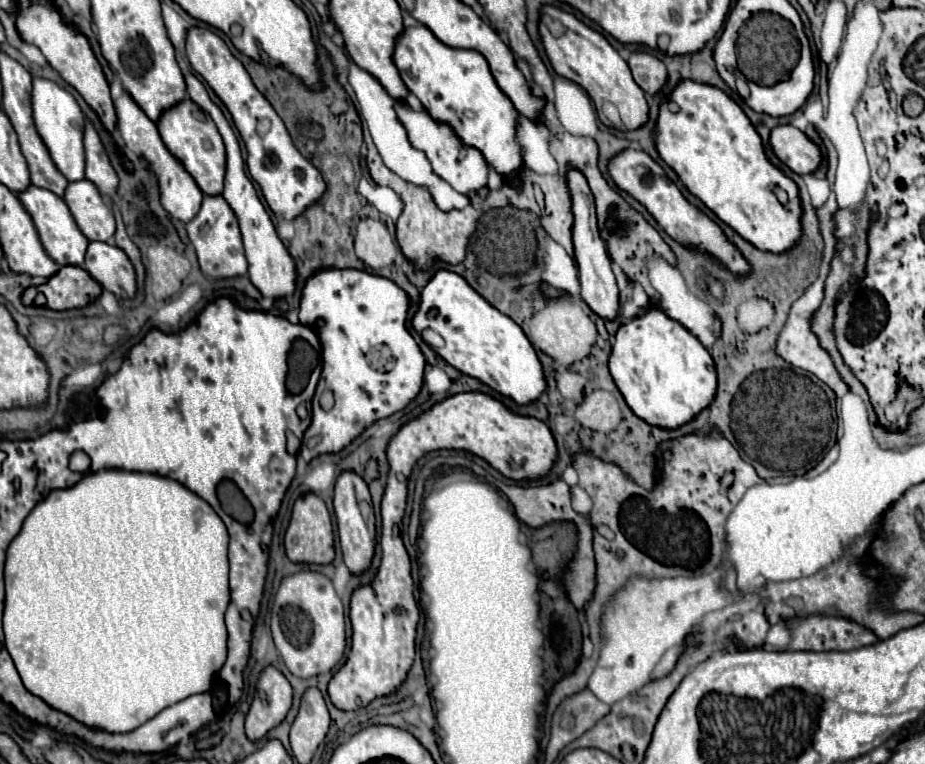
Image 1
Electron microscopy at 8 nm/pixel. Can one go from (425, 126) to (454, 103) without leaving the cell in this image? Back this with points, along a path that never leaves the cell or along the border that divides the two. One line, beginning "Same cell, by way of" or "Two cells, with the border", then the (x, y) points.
Two cells, with the border (425, 110), (434, 118), (434, 121), (445, 122), (446, 125), (449, 125), (450, 129), (453, 129), (454, 133), (457, 134), (458, 139), (466, 145)

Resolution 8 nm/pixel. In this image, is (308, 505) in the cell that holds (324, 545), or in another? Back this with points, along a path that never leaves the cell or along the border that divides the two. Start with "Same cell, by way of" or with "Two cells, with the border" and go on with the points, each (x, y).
Same cell, by way of (317, 526)

